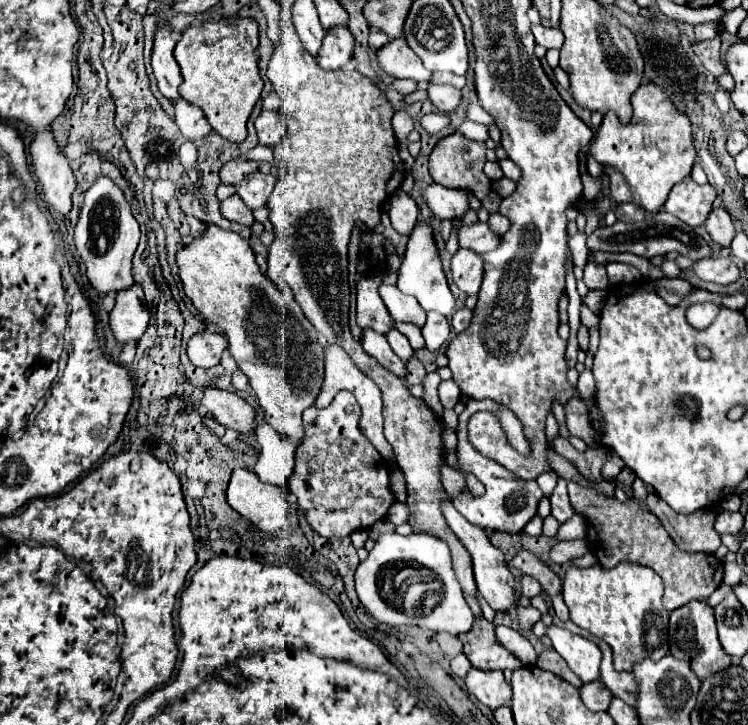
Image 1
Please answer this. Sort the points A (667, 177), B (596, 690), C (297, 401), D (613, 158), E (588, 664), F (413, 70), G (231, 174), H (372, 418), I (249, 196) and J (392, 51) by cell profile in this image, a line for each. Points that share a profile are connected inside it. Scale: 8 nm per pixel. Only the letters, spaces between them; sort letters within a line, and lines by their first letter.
A D
B
C
E
F J
G
H
I

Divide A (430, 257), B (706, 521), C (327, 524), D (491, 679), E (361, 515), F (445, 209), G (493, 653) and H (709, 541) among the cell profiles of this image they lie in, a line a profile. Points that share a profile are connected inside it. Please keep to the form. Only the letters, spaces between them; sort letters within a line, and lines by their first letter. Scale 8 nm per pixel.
A
B H
C E
D
F
G

